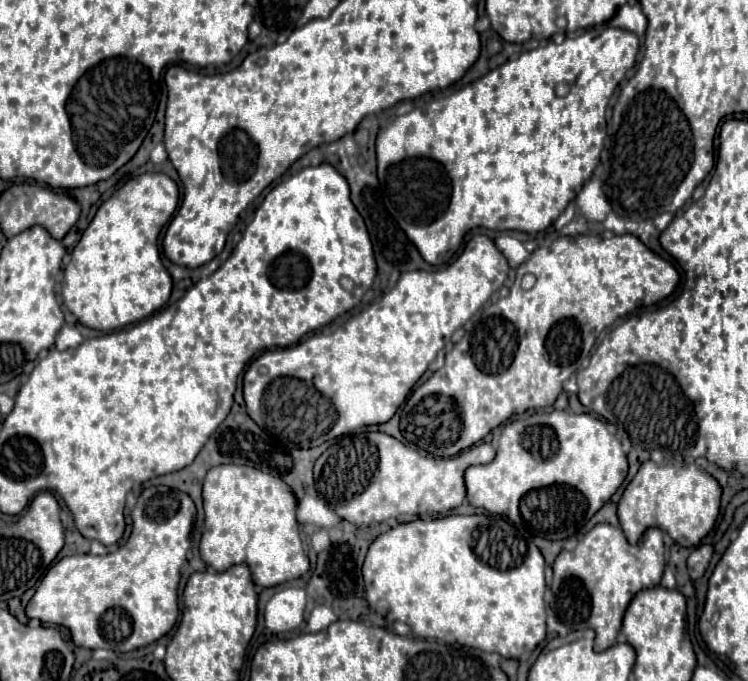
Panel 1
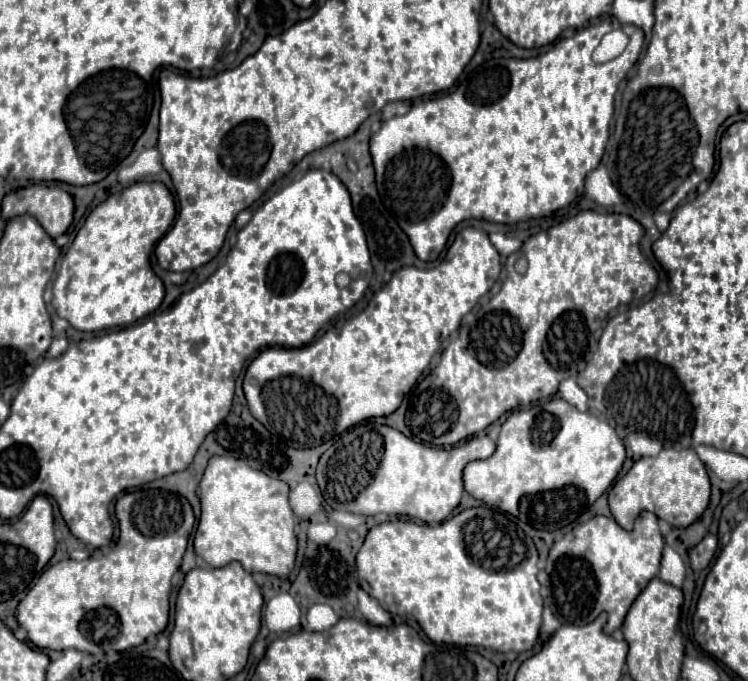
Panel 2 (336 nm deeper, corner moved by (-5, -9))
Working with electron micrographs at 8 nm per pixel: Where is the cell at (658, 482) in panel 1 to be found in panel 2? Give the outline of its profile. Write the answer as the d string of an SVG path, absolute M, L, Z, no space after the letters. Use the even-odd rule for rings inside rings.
M661 449L661 453L655 455L655 457L641 457L639 461L635 461L635 465L629 469L629 473L623 475L611 487L609 509L611 509L613 519L623 529L633 529L633 521L641 511L655 513L659 519L665 519L671 527L689 527L707 509L709 495L711 495L711 485L709 485L707 469L705 469L703 461L697 457L697 453L693 449Z

